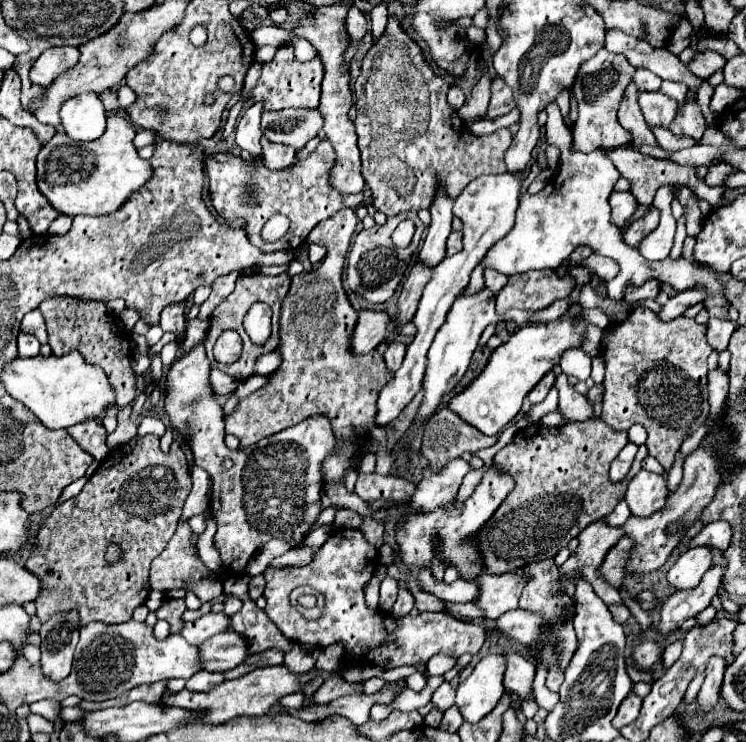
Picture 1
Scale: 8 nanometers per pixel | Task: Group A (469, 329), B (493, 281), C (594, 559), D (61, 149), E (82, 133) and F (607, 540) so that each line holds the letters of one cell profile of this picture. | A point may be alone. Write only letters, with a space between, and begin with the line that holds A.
A
B
C F
D
E

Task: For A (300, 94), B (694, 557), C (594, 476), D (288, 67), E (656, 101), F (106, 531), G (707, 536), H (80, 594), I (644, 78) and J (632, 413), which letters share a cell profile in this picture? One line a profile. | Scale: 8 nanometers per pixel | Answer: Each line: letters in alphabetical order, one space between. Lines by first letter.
A D
B
C
E
F H
G
I
J

